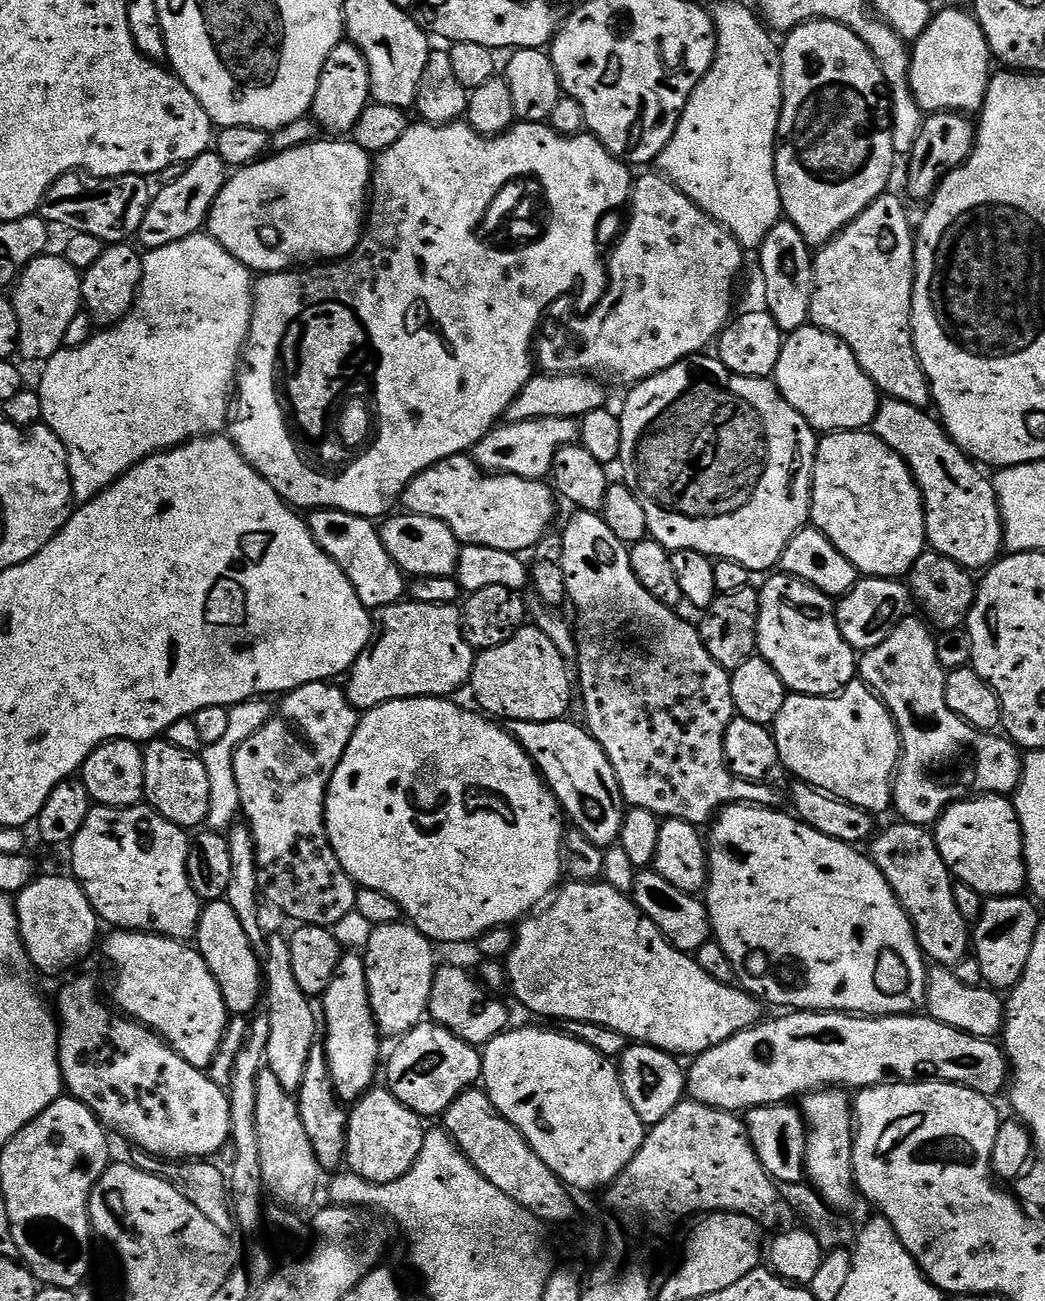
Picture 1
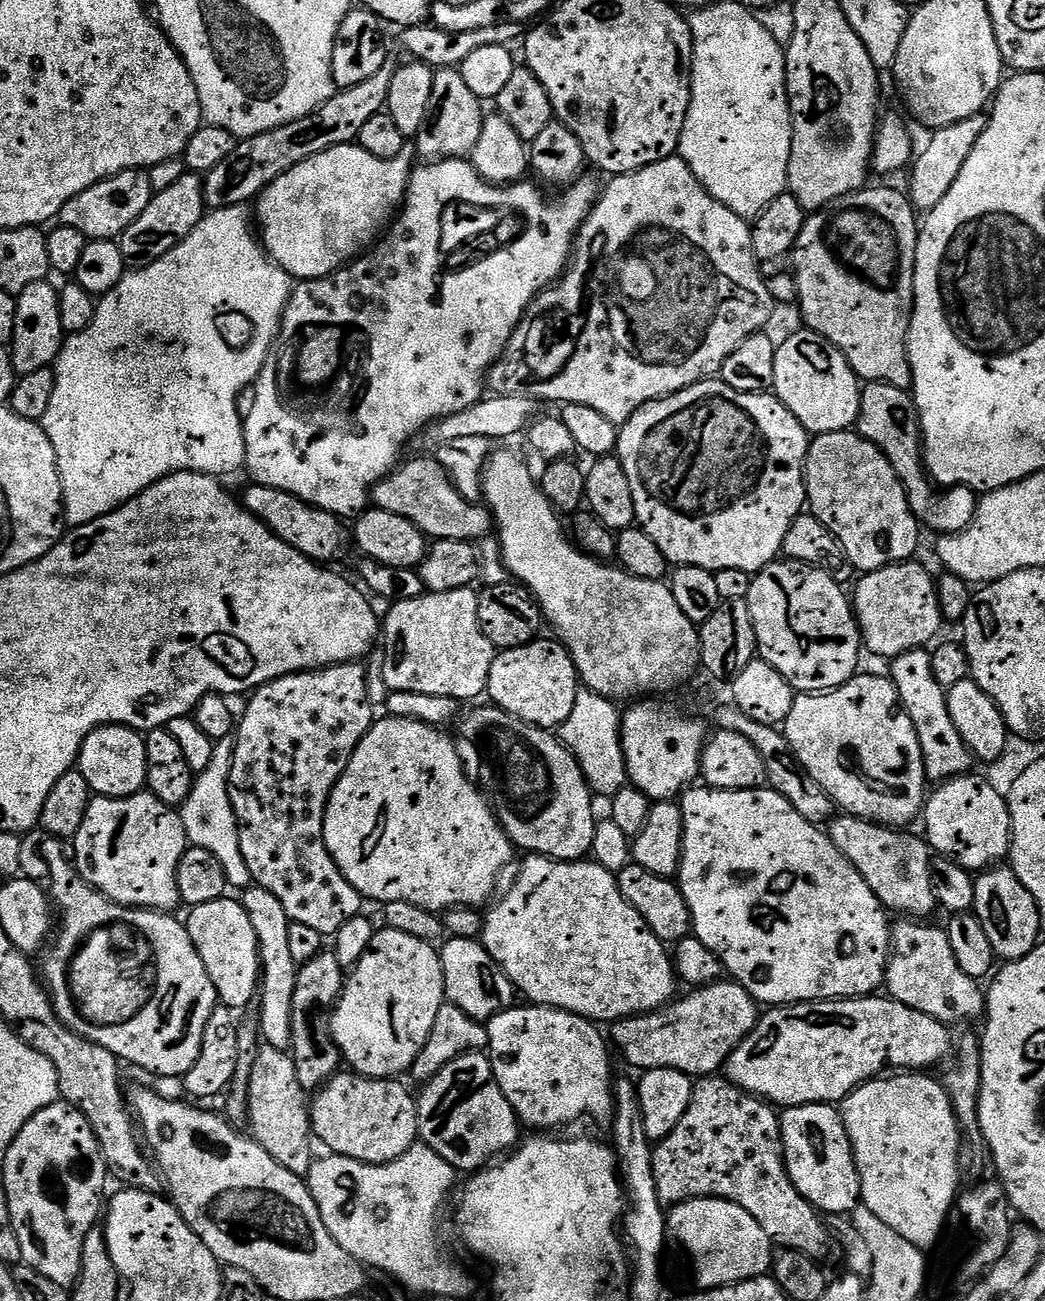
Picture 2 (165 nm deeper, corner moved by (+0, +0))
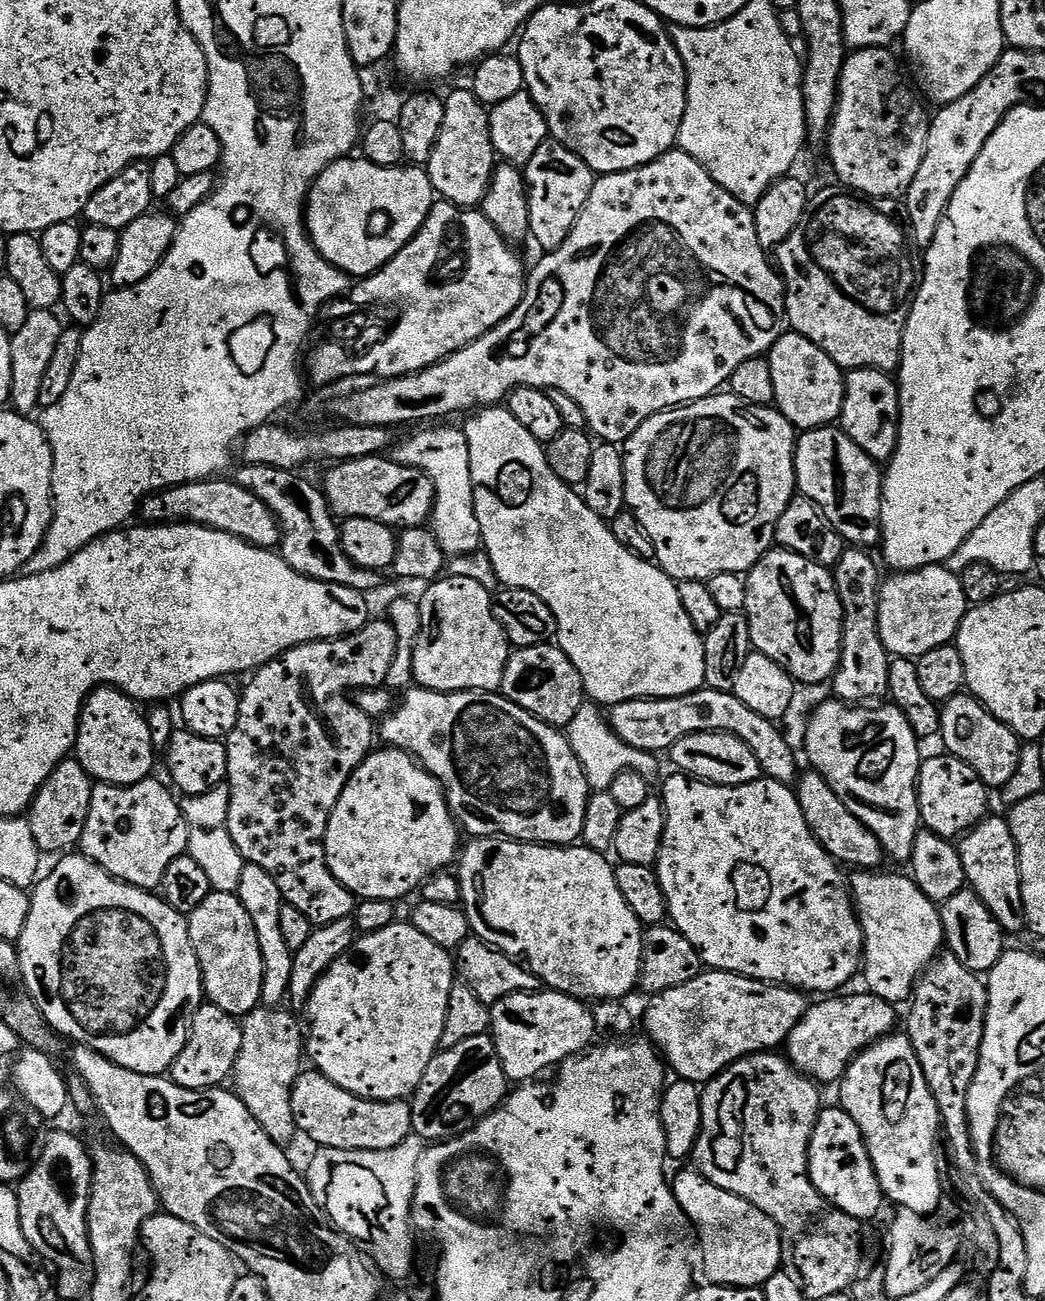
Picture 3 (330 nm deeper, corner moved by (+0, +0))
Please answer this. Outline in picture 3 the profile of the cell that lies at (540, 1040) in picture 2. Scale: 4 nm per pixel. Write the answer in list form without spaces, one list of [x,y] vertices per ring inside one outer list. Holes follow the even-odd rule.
[[[541,990],[539,992],[516,992],[491,1005],[492,1026],[490,1035],[496,1043],[498,1058],[502,1062],[502,1070],[512,1082],[532,1082],[537,1079],[536,1072],[544,1072],[547,1068],[555,1069],[569,1060],[572,1056],[579,1056],[593,1047],[598,1033],[594,1026],[594,1018],[589,1005],[583,1000],[575,1000],[561,992]]]

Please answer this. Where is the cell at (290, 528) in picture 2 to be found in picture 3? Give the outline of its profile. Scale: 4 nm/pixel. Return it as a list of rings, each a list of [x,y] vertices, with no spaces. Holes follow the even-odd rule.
[[[224,479],[194,480],[190,484],[179,484],[154,492],[142,501],[143,519],[150,524],[205,524],[207,528],[217,528],[226,534],[234,534],[259,548],[279,549],[280,524],[276,521],[275,514],[266,506],[266,502],[262,502],[262,498],[236,483],[235,479]]]

